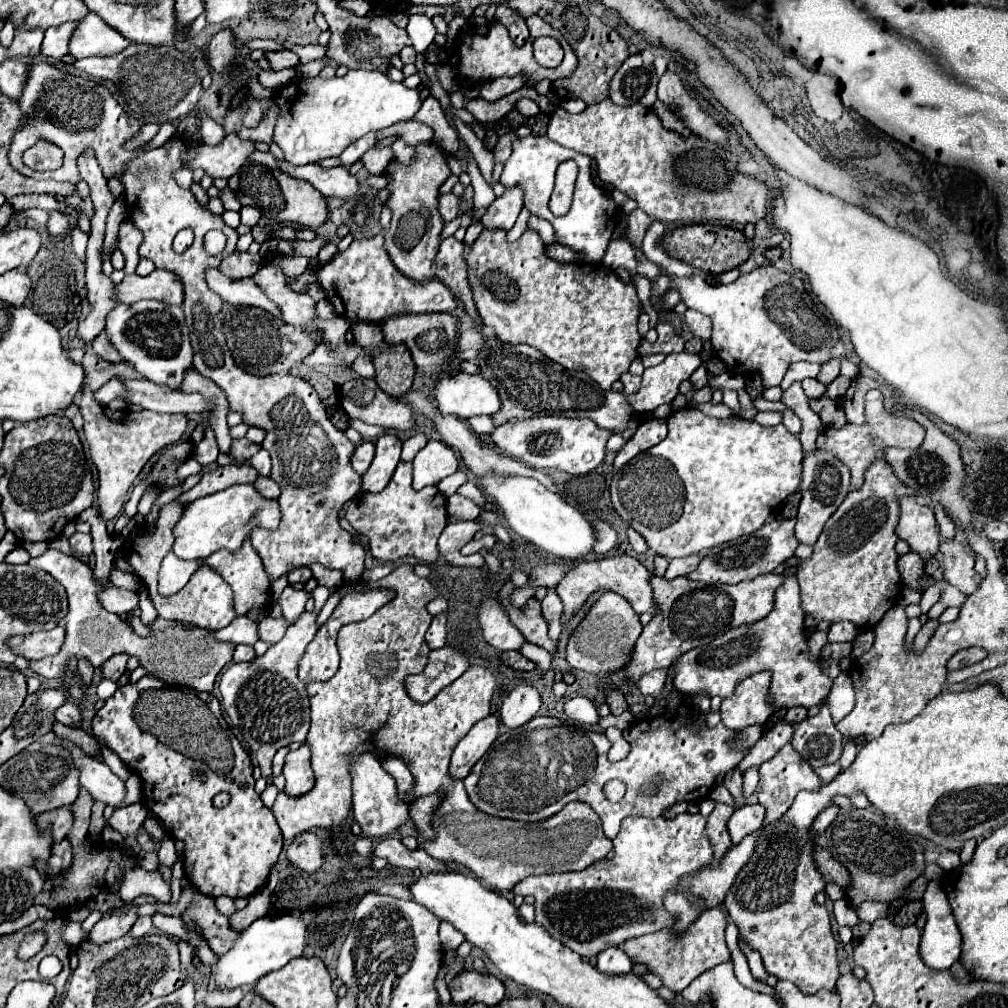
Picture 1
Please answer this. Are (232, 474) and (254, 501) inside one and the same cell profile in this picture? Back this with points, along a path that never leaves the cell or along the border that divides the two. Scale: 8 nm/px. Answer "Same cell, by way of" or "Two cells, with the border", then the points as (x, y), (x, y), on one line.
Two cells, with the border (186, 504), (193, 503), (193, 501), (201, 497), (217, 493), (217, 491), (224, 491), (227, 487), (253, 484)

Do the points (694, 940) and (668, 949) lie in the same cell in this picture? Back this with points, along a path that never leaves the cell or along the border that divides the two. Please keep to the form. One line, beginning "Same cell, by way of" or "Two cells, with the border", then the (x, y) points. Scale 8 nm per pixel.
Same cell, by way of (680, 944)

